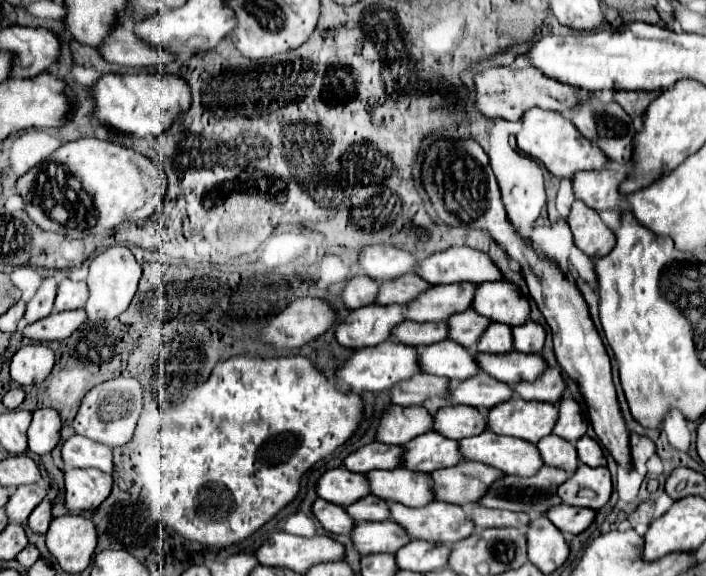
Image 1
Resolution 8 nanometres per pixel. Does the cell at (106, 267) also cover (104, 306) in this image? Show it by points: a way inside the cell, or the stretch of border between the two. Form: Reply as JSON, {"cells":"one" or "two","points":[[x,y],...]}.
{"cells":"one","points":[[105,287]]}

